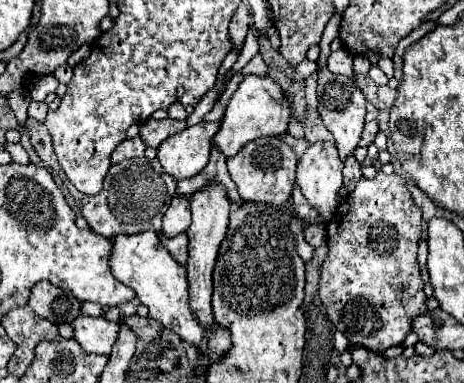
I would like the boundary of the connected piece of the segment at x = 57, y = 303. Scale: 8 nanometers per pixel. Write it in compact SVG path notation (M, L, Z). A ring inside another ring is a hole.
M41 281L33 287L29 307L55 325L73 323L75 317L81 315L81 301L75 299L71 293L53 287L47 281Z

